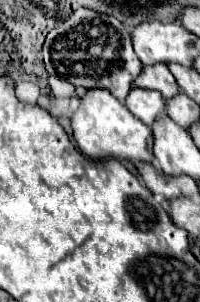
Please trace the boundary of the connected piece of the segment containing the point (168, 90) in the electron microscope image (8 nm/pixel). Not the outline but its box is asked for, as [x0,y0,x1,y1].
[134,64,180,100]

